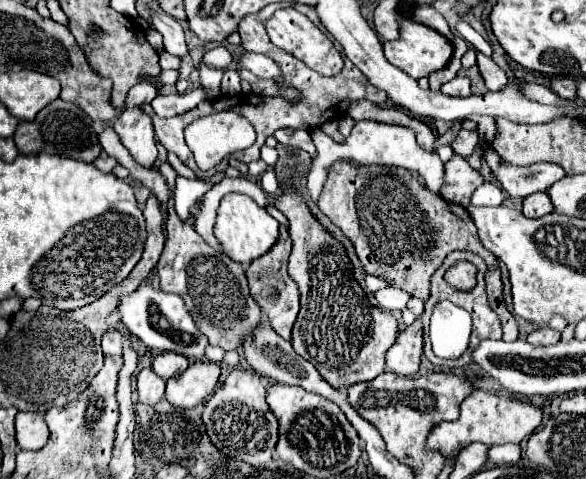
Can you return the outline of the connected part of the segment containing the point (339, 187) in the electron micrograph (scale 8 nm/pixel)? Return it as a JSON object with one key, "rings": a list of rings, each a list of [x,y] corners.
{"rings":[[[336,161],[328,171],[328,179],[320,195],[320,211],[344,233],[344,237],[350,239],[366,273],[376,275],[390,287],[398,287],[422,301],[430,295],[430,277],[448,253],[462,249],[480,255],[488,267],[486,291],[492,309],[502,321],[502,339],[518,339],[518,325],[512,313],[508,313],[502,297],[498,259],[482,247],[468,211],[426,191],[410,171],[384,165],[356,167],[346,161]]]}

